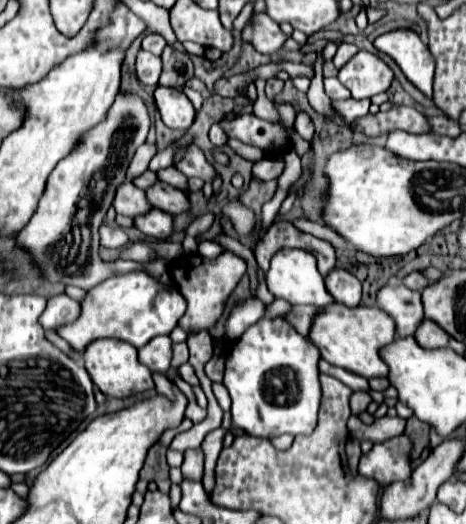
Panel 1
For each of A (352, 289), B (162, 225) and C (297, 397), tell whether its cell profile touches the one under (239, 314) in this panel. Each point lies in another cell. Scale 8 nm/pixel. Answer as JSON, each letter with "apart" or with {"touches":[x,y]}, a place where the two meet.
{"A":"apart","B":"apart","C":{"touches":[248,327]}}

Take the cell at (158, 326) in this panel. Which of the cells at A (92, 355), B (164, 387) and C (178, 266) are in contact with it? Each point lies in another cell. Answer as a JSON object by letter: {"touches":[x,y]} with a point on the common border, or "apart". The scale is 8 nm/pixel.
{"A":{"touches":[112,338]},"B":"apart","C":{"touches":[184,299]}}

